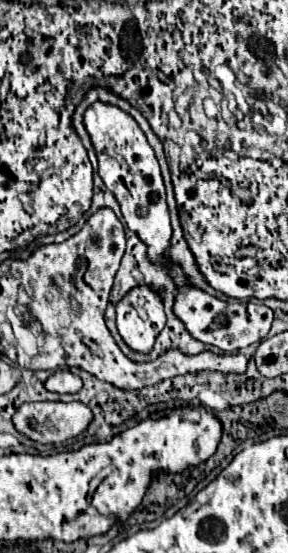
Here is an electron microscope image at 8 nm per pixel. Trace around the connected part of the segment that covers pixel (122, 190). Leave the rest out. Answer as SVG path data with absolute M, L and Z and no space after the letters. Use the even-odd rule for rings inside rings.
M94 102L86 108L82 120L96 150L98 174L106 188L116 196L128 228L146 240L146 246L150 248L150 260L162 262L162 254L170 248L172 228L166 206L166 190L152 146L148 144L138 122L114 104Z

